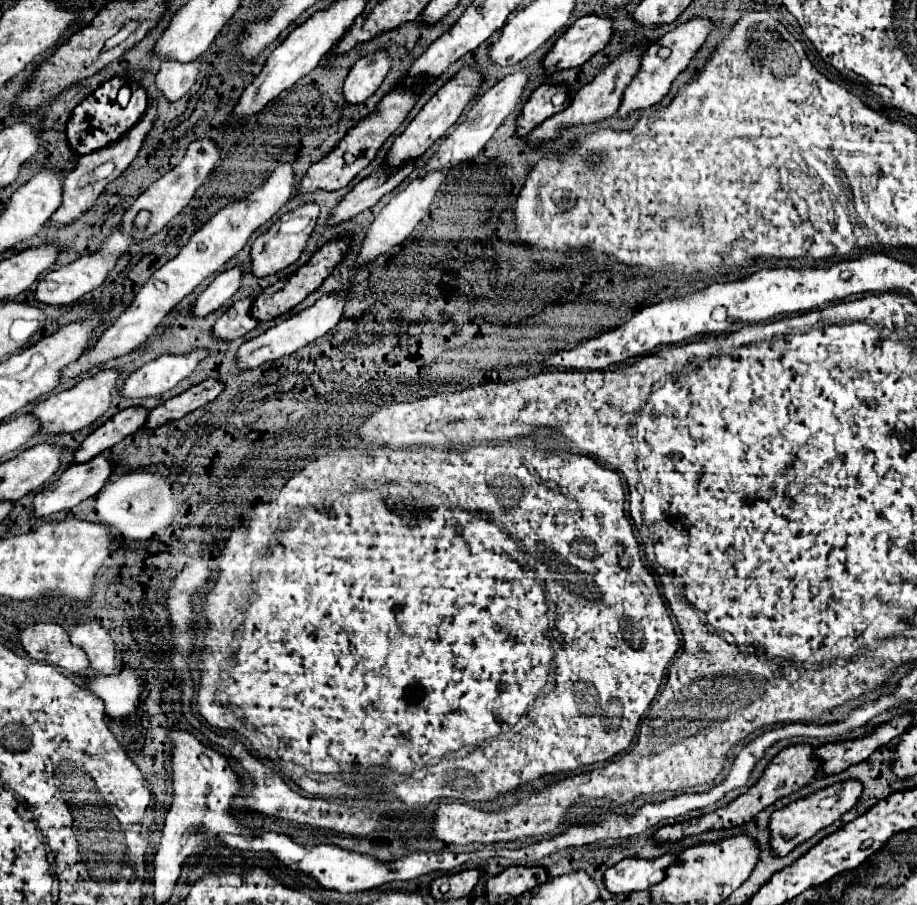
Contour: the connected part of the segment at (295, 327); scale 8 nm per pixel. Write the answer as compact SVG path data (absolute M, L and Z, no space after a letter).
M339 293L323 295L313 307L309 307L309 309L305 309L305 311L293 315L293 317L287 317L279 325L269 327L263 335L259 335L259 337L255 337L251 341L245 341L237 351L237 369L239 371L255 369L255 367L259 367L263 363L277 361L277 359L281 359L285 355L291 355L295 351L299 351L301 347L313 343L315 339L329 333L341 321L341 309L343 309L343 295L339 295Z

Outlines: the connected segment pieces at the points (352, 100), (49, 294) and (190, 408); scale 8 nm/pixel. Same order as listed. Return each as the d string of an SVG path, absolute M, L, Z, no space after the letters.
M377 51L359 59L355 67L349 71L343 85L345 101L349 105L365 103L379 89L389 67L391 67L391 59L385 51Z
M115 227L113 233L111 233L111 235L107 237L107 241L103 243L101 251L97 251L95 255L83 255L83 257L79 257L77 261L73 261L73 263L61 267L61 269L57 269L57 271L47 273L47 275L39 281L37 289L35 289L35 301L37 301L37 303L43 303L43 305L71 305L71 303L79 301L85 293L97 289L97 287L105 281L107 273L113 269L113 265L117 263L119 255L121 255L129 245L133 245L133 243L131 243L131 237L123 235L123 233L119 231L119 227Z
M207 379L207 381L187 389L185 393L181 393L173 399L167 399L165 403L161 403L149 411L147 421L145 421L145 429L157 429L169 421L175 421L175 419L181 419L181 417L193 413L195 409L213 401L223 389L225 389L225 385L221 381Z

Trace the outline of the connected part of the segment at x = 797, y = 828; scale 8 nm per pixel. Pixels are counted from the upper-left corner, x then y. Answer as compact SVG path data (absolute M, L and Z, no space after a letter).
M845 781L845 783L835 783L823 791L817 791L815 795L807 797L807 799L799 799L793 801L791 805L775 811L769 819L769 847L771 847L771 855L779 855L785 857L789 855L799 843L807 841L809 837L813 837L817 831L833 825L837 819L841 819L843 813L847 813L849 809L855 807L855 803L859 801L861 795L861 785L859 781Z

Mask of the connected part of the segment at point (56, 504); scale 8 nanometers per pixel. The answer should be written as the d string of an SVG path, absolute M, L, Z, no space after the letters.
M103 455L87 463L71 465L57 481L49 483L35 495L33 517L41 519L51 513L71 509L89 497L95 497L107 483L111 471L113 465Z

